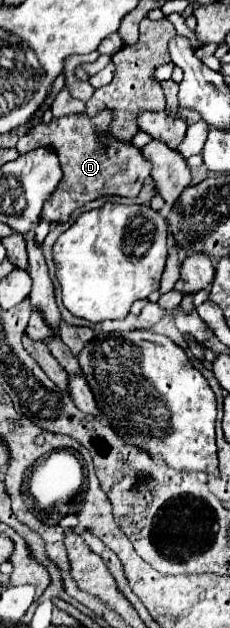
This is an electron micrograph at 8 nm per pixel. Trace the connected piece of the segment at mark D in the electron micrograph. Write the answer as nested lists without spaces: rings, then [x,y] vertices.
[[[102,111],[98,119],[88,119],[88,115],[68,115],[62,119],[52,119],[50,125],[40,123],[30,129],[18,143],[18,153],[28,153],[38,147],[52,147],[60,159],[60,167],[64,171],[62,183],[58,191],[48,199],[44,207],[44,219],[52,223],[66,223],[70,215],[88,201],[108,195],[120,197],[136,197],[150,177],[150,163],[142,159],[142,153],[132,143],[112,143],[110,147],[102,147],[98,143],[98,131],[110,123],[110,111]]]

